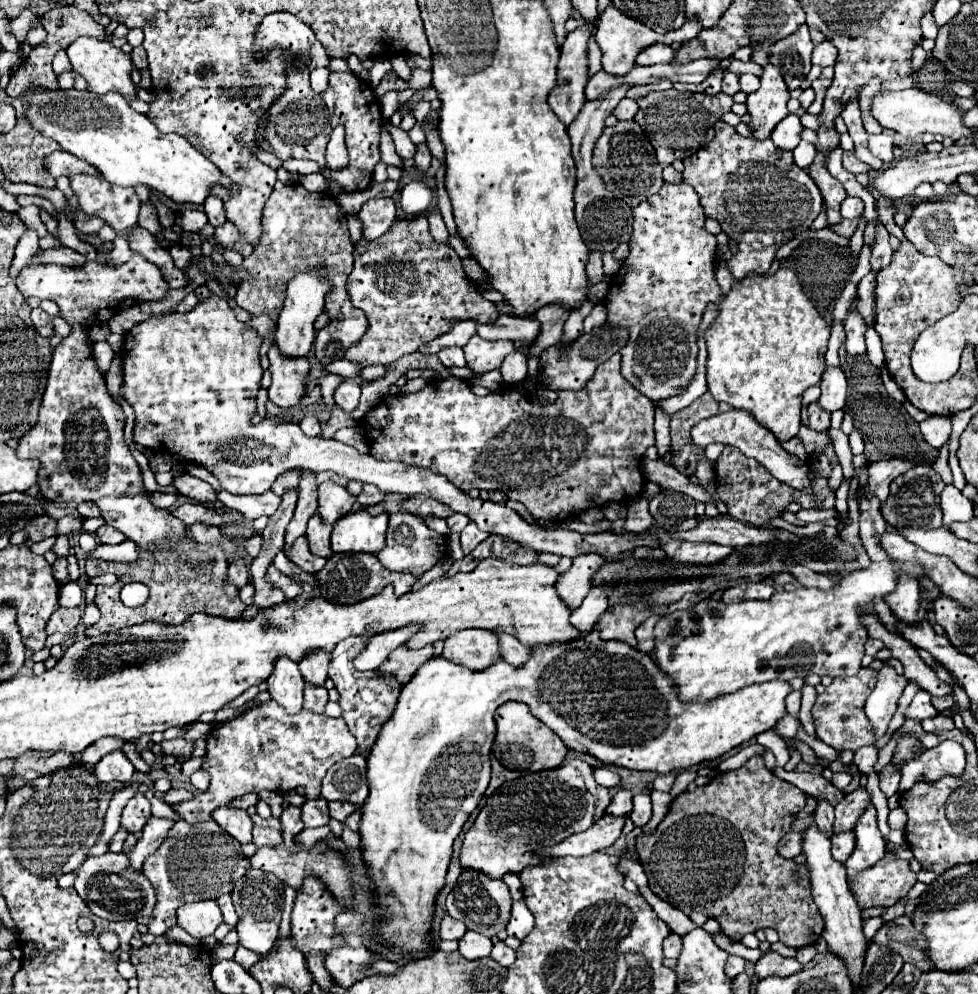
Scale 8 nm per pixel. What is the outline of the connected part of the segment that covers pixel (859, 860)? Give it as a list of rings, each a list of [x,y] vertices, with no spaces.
[[[873,804],[865,808],[853,832],[855,832],[855,849],[851,858],[845,862],[849,880],[853,880],[853,876],[859,876],[859,872],[871,868],[887,852],[887,844],[877,828],[877,814]]]

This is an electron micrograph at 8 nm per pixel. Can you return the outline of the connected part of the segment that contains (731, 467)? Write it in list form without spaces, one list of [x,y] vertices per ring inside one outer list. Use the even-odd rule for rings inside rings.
[[[725,446],[721,456],[715,462],[715,482],[717,482],[717,492],[721,500],[725,502],[729,516],[735,520],[741,520],[751,526],[767,526],[769,518],[779,516],[787,504],[797,502],[801,508],[835,508],[835,492],[829,488],[827,478],[819,474],[819,470],[813,466],[813,458],[799,458],[799,466],[807,466],[809,472],[815,476],[811,492],[799,492],[787,484],[781,484],[763,468],[757,460],[743,456],[737,448]]]

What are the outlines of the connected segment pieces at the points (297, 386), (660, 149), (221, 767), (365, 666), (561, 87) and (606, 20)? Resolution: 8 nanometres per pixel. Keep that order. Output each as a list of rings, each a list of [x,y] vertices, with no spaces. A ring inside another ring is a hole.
[[[273,342],[269,348],[269,372],[273,376],[273,382],[269,386],[269,400],[277,406],[295,406],[301,396],[305,394],[305,384],[303,378],[309,372],[309,362],[307,358],[291,358],[283,356]]]
[[[671,88],[665,92],[649,92],[647,96],[639,98],[637,104],[639,104],[639,112],[635,116],[635,122],[643,128],[643,132],[651,140],[659,164],[667,168],[675,158],[685,160],[713,138],[713,126],[721,120],[725,112],[731,110],[733,98],[723,92],[715,96],[707,96],[707,94],[679,92]]]
[[[267,700],[211,730],[207,736],[207,760],[203,762],[203,770],[211,774],[211,786],[207,792],[175,804],[173,810],[181,820],[197,824],[211,820],[215,808],[249,792],[273,790],[285,794],[303,786],[307,798],[315,798],[321,794],[325,772],[341,758],[355,754],[355,750],[355,736],[351,736],[343,718],[311,714],[307,710],[291,716],[275,700]]]
[[[407,624],[407,626],[397,628],[397,630],[387,630],[387,632],[375,634],[375,638],[371,638],[365,652],[361,652],[359,658],[355,660],[355,668],[363,670],[363,672],[365,670],[377,670],[379,664],[383,664],[383,660],[391,654],[391,650],[405,644],[419,630],[421,630],[421,624]]]
[[[583,22],[577,30],[567,34],[567,40],[561,46],[561,60],[559,60],[559,66],[557,66],[557,86],[549,94],[549,106],[565,126],[569,126],[575,120],[575,116],[581,112],[583,104],[587,102],[583,90],[585,90],[587,80],[589,80],[587,44],[589,44],[589,38],[591,38],[593,30],[595,30],[593,22]]]
[[[609,6],[609,8],[599,16],[599,20],[597,20],[595,42],[599,44],[599,48],[601,48],[601,52],[603,52],[603,60],[601,60],[603,70],[609,72],[609,74],[613,74],[613,76],[623,76],[623,74],[631,72],[631,68],[635,66],[635,60],[637,60],[639,52],[643,52],[645,48],[649,48],[649,46],[653,46],[653,44],[659,44],[659,42],[661,42],[661,44],[687,42],[697,37],[701,30],[701,25],[697,22],[697,19],[694,18],[693,20],[686,20],[685,24],[677,30],[672,30],[664,35],[657,34],[657,32],[653,32],[651,28],[647,28],[643,22],[625,16],[625,14],[619,12],[615,6]]]

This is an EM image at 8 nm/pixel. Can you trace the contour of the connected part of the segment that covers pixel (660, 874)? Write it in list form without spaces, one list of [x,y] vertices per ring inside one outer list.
[[[753,756],[737,770],[717,774],[707,786],[695,792],[679,794],[655,832],[641,832],[637,836],[637,856],[649,878],[649,888],[655,896],[685,914],[701,912],[715,918],[731,940],[741,940],[747,932],[755,932],[757,928],[773,928],[787,946],[801,948],[815,944],[823,932],[823,918],[811,900],[807,866],[797,866],[777,852],[779,838],[791,828],[791,814],[799,812],[805,800],[807,796],[797,786],[769,772],[761,756]]]

